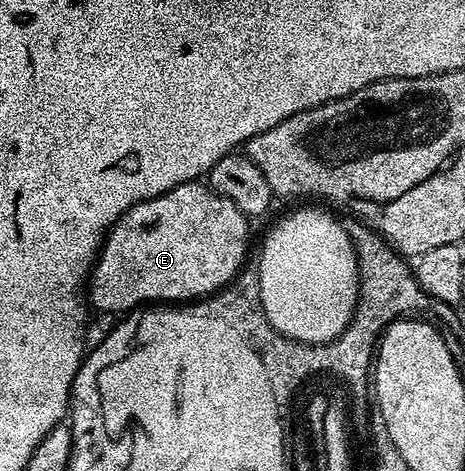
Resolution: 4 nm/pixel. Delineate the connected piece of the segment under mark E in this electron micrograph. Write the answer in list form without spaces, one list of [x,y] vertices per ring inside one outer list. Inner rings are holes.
[[[202,181],[186,182],[153,200],[145,200],[133,208],[129,208],[118,220],[107,234],[106,240],[99,252],[99,257],[95,259],[95,265],[89,275],[89,302],[92,307],[104,310],[107,314],[115,314],[118,310],[131,310],[134,306],[139,306],[142,302],[151,302],[147,304],[183,304],[188,300],[198,300],[204,296],[210,296],[217,290],[222,290],[227,283],[235,279],[236,274],[244,269],[243,257],[247,254],[247,225],[249,219],[247,215],[242,214],[233,204],[233,200],[225,200],[210,185]]]

